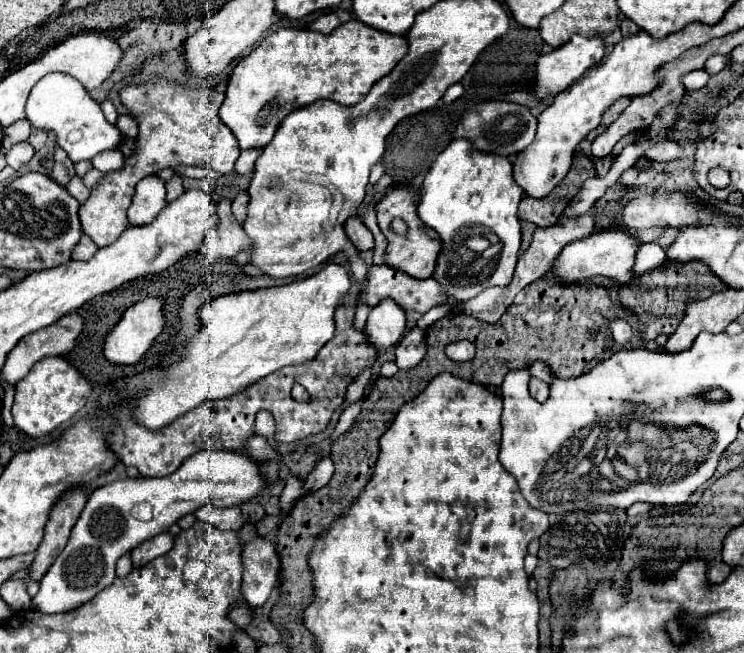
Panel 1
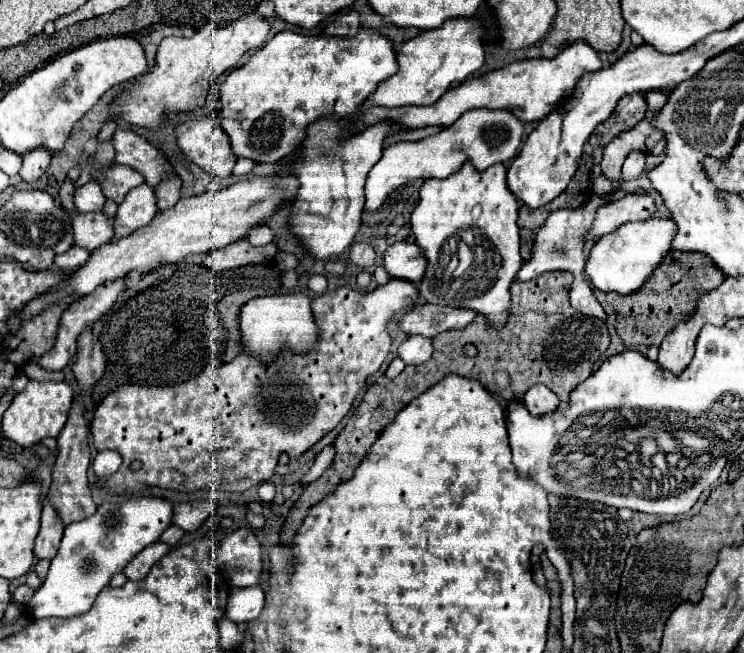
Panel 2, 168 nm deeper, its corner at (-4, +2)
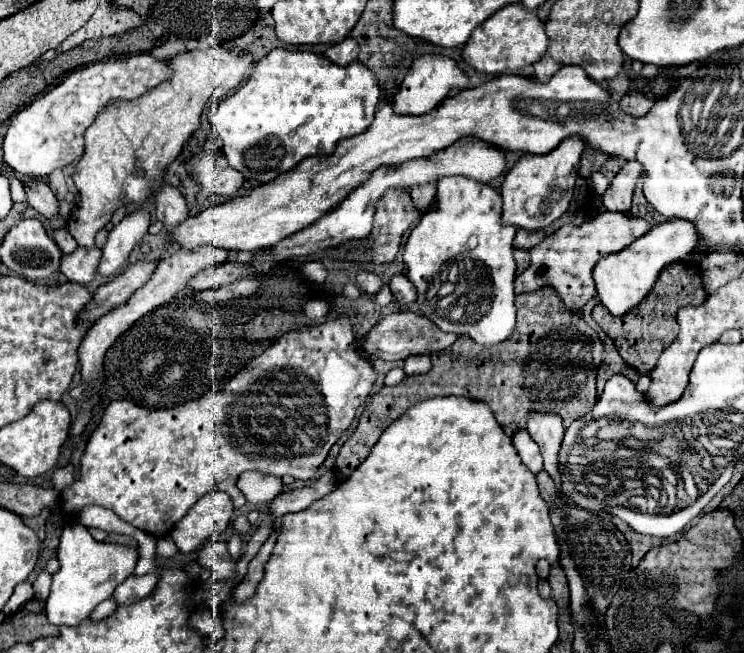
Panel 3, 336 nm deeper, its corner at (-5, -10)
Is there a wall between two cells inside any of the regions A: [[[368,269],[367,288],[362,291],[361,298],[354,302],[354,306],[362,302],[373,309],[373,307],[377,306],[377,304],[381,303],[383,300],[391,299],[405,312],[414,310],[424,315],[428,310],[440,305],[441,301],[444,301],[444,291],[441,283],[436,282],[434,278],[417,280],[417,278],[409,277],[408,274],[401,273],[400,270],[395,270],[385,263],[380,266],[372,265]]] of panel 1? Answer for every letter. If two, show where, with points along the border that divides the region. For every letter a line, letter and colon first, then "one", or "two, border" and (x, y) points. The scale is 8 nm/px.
A: one

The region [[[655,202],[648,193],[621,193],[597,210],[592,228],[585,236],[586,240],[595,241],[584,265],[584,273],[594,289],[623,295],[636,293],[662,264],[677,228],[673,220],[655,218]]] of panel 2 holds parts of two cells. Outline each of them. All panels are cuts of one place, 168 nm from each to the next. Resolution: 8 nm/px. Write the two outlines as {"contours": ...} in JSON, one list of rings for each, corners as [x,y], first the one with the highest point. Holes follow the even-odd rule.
{"contours":[[[[619,194],[597,210],[586,240],[598,240],[626,222],[643,222],[655,217],[656,200],[650,194]]],[[[654,217],[643,222],[626,222],[595,241],[585,262],[584,273],[594,289],[623,295],[636,293],[662,264],[661,261],[671,248],[676,230],[676,224],[670,219]]]]}

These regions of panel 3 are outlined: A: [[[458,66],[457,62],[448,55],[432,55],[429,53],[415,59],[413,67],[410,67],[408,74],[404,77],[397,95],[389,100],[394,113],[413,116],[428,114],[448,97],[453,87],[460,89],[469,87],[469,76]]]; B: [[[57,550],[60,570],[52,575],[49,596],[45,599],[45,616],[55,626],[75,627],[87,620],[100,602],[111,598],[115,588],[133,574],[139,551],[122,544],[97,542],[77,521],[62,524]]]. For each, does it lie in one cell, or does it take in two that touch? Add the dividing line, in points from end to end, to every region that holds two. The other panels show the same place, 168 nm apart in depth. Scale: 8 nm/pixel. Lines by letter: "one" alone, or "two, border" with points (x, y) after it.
A: one
B: one

